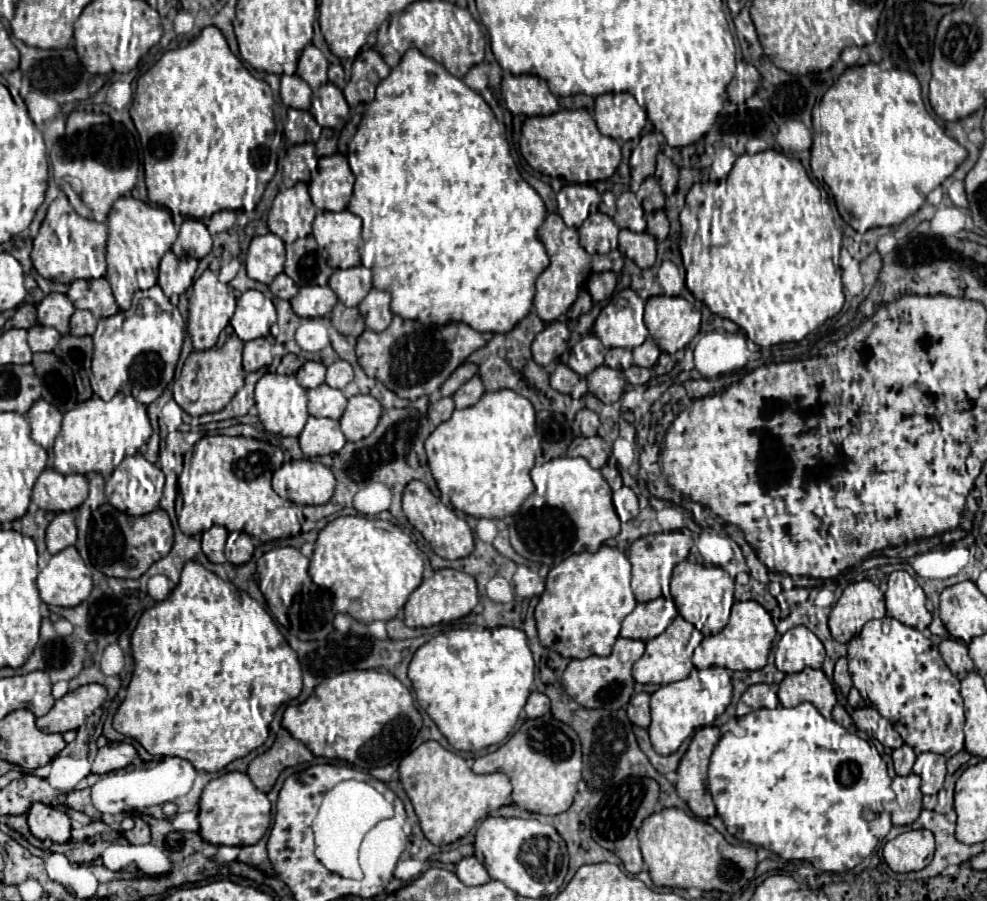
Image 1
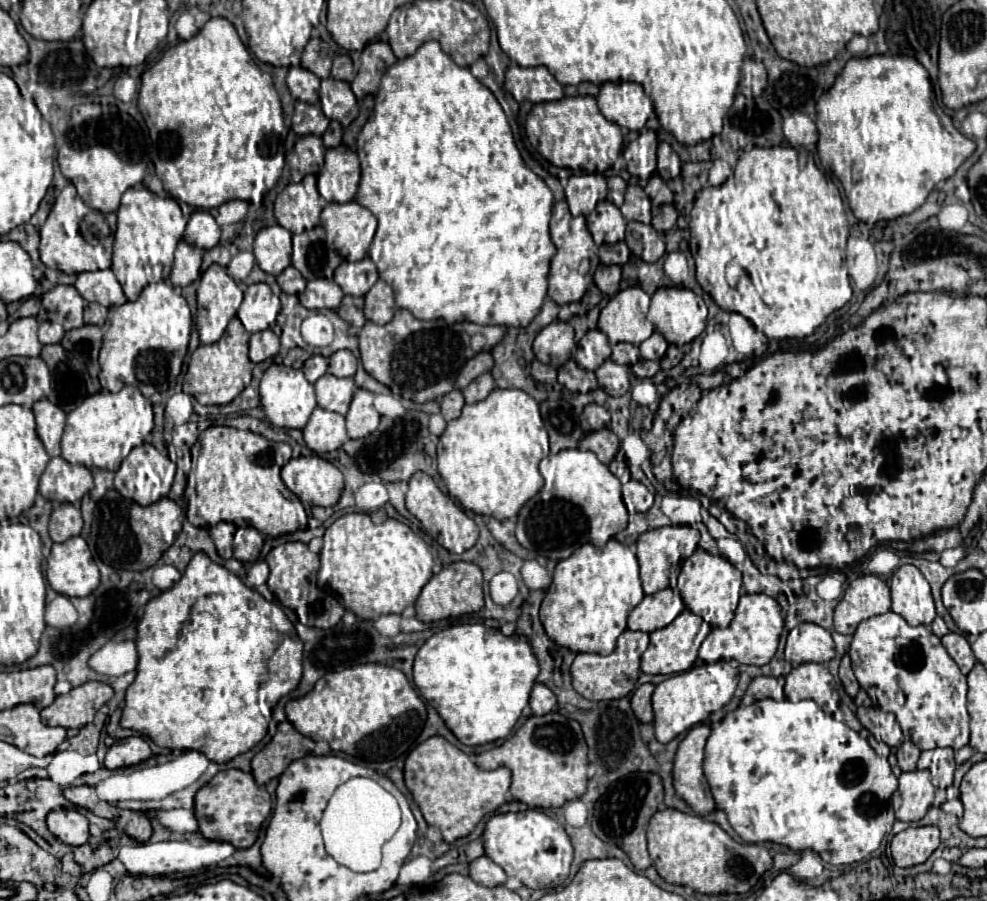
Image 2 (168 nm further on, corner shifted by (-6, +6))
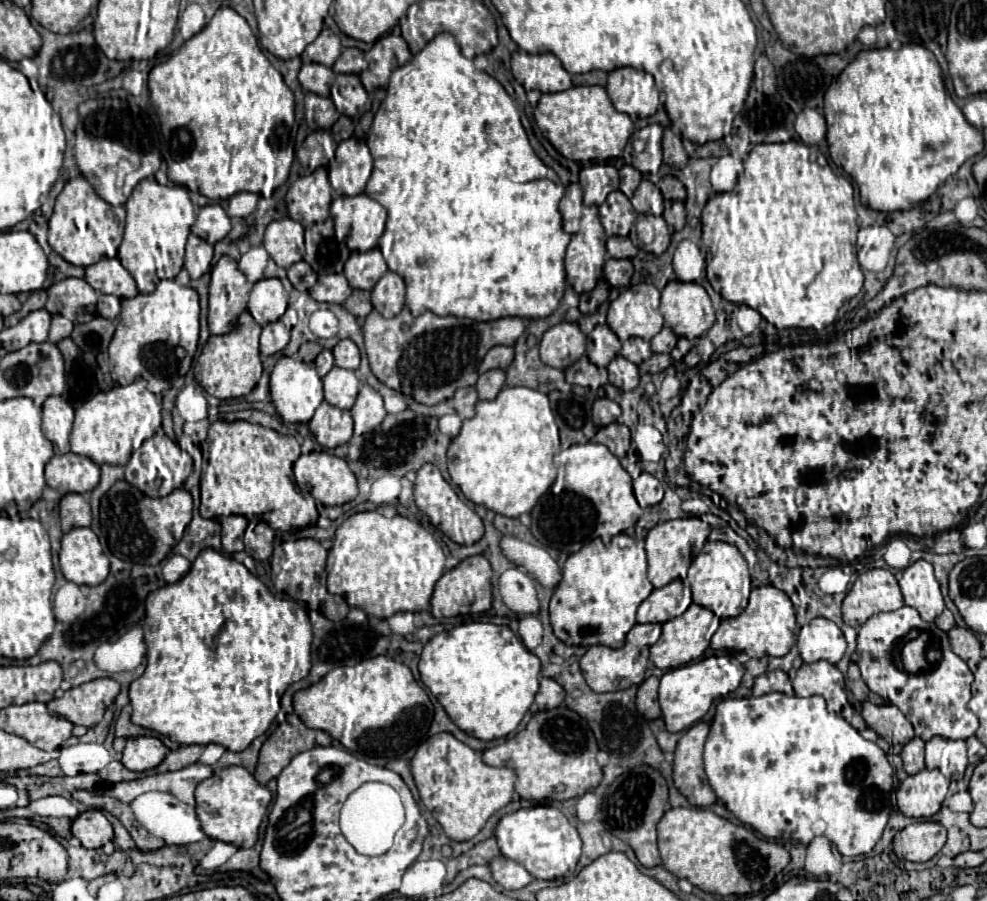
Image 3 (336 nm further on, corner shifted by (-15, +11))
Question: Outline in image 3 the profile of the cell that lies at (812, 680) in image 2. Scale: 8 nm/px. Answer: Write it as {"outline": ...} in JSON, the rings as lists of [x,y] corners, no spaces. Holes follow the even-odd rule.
{"outline":[[[817,661],[809,665],[803,663],[793,679],[793,689],[797,697],[825,697],[827,709],[831,713],[841,713],[841,709],[847,705],[843,675],[835,665],[827,661]]]}

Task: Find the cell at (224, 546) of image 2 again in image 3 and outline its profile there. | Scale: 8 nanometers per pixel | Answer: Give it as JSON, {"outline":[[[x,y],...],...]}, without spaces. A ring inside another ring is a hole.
{"outline":[[[231,515],[231,517],[221,517],[221,543],[225,553],[237,553],[243,551],[243,531],[247,529],[247,519],[241,515]]]}

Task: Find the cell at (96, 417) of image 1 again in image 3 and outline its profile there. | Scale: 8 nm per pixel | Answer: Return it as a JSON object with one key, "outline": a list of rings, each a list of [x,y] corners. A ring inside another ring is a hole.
{"outline":[[[135,379],[131,385],[115,385],[75,409],[71,431],[71,451],[85,455],[97,465],[125,465],[131,453],[161,427],[161,403],[147,389],[147,381]]]}

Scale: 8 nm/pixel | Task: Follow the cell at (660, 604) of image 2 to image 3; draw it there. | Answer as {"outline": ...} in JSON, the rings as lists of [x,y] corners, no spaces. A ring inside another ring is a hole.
{"outline":[[[675,579],[661,589],[653,589],[653,593],[639,605],[636,621],[642,624],[665,623],[682,615],[692,602],[690,588],[684,586],[681,579]]]}

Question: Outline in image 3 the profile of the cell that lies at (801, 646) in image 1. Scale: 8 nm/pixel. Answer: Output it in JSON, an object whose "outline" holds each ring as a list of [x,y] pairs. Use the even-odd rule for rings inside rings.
{"outline":[[[817,617],[799,631],[797,647],[805,663],[815,661],[839,663],[847,649],[847,643],[841,629],[833,621]]]}

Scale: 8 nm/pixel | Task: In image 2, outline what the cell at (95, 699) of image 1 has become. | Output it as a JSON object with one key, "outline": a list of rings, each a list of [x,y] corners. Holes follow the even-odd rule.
{"outline":[[[86,682],[72,688],[68,694],[56,696],[56,700],[40,714],[48,726],[82,728],[92,722],[94,714],[112,698],[112,694],[112,688],[104,682]]]}

